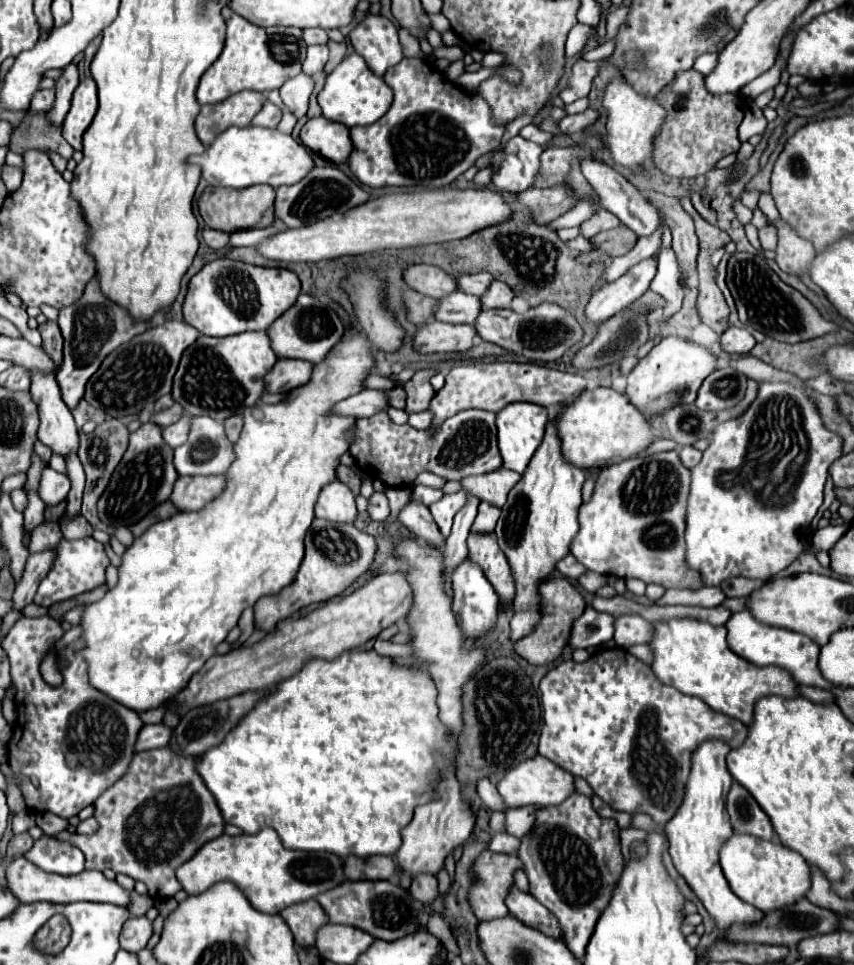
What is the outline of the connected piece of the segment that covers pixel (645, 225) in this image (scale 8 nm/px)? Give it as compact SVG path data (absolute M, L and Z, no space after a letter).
M585 157L581 163L581 173L583 177L589 181L589 185L597 191L597 195L601 197L601 207L615 213L619 217L619 221L623 225L627 225L629 229L633 229L639 237L651 235L657 227L659 227L659 215L655 211L655 207L645 199L645 195L635 189L623 175L619 175L613 167L609 167L605 161L601 159L593 159L593 157Z

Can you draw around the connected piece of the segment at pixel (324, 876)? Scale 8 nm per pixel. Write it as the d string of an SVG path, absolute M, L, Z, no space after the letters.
M265 827L255 835L221 835L211 839L199 849L199 853L195 853L195 857L191 857L191 861L179 865L175 875L187 895L199 895L217 881L233 881L255 909L269 915L279 913L293 903L313 899L317 893L329 891L345 881L343 863L337 855L285 849L279 835L271 827Z

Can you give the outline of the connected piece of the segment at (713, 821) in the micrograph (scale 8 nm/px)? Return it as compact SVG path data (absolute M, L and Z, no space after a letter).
M705 741L699 745L699 749L693 753L693 767L687 781L683 805L663 829L669 841L669 855L675 869L687 881L707 913L713 917L719 933L725 933L727 929L731 929L731 925L745 925L747 921L759 921L759 917L763 917L759 909L731 893L719 867L719 849L733 835L725 809L725 799L733 783L733 777L727 771L725 763L729 751L729 745L725 745L723 741Z

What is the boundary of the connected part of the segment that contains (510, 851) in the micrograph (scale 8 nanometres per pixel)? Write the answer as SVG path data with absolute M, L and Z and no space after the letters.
M495 833L491 837L489 849L495 853L507 853L507 855L515 855L519 849L519 839L511 837L509 833Z

